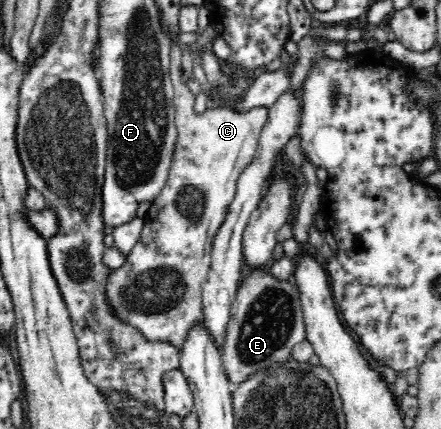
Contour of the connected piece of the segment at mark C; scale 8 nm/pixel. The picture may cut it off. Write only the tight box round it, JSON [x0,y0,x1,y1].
[106,44,269,350]

